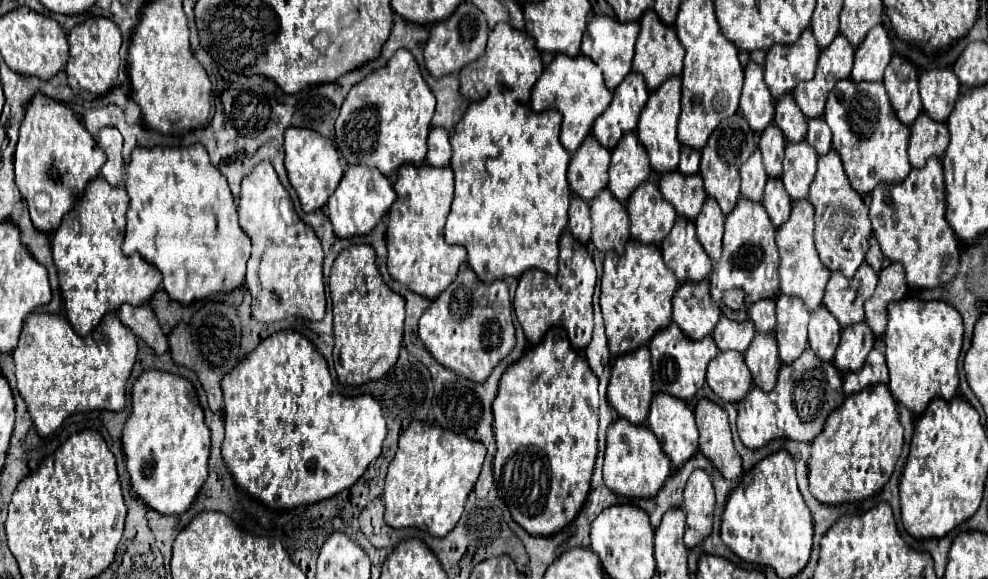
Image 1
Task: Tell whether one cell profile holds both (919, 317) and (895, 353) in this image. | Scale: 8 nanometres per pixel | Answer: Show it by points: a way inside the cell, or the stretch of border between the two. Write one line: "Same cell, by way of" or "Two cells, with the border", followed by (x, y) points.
Same cell, by way of (916, 337)

